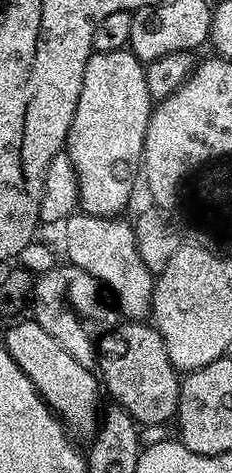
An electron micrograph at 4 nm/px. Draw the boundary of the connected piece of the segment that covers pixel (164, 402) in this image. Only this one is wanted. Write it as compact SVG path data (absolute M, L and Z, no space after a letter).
M143 320L116 325L99 339L97 354L97 370L106 393L111 393L110 401L129 412L140 427L159 426L178 415L181 374L169 360L165 340L154 325Z

